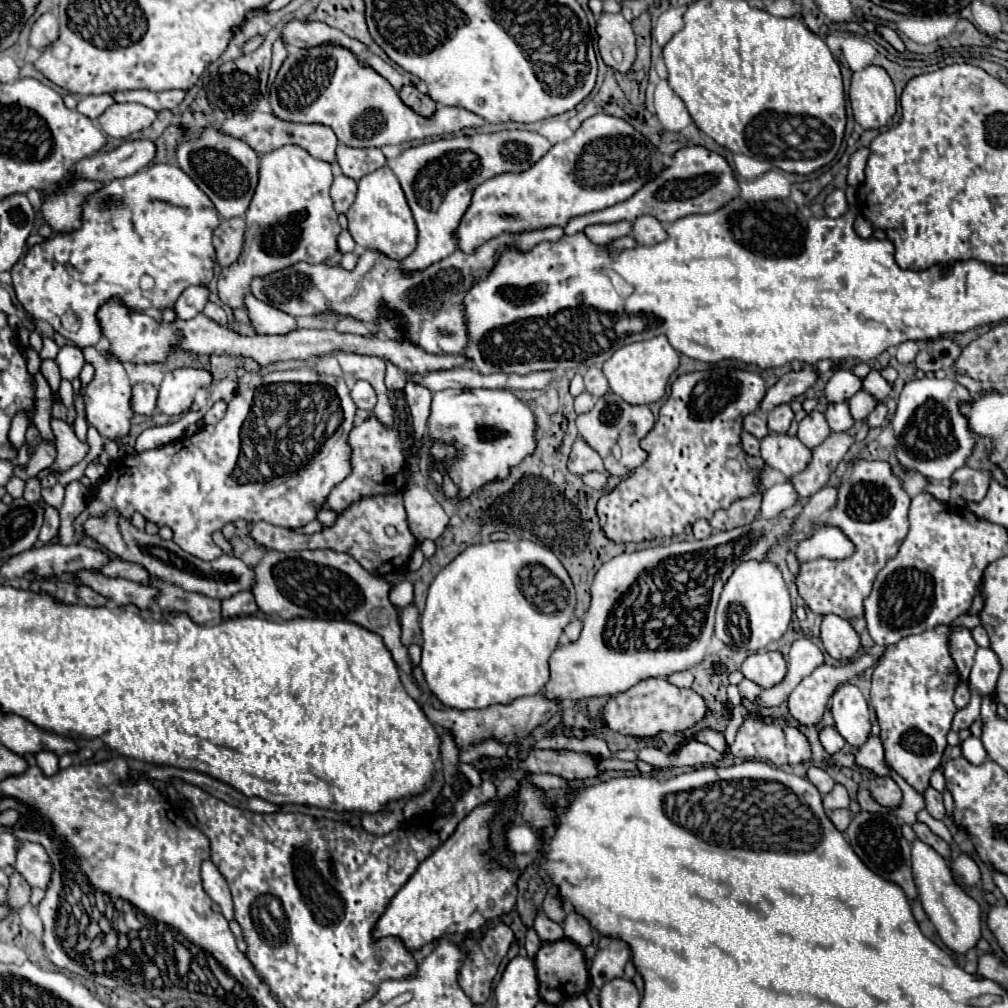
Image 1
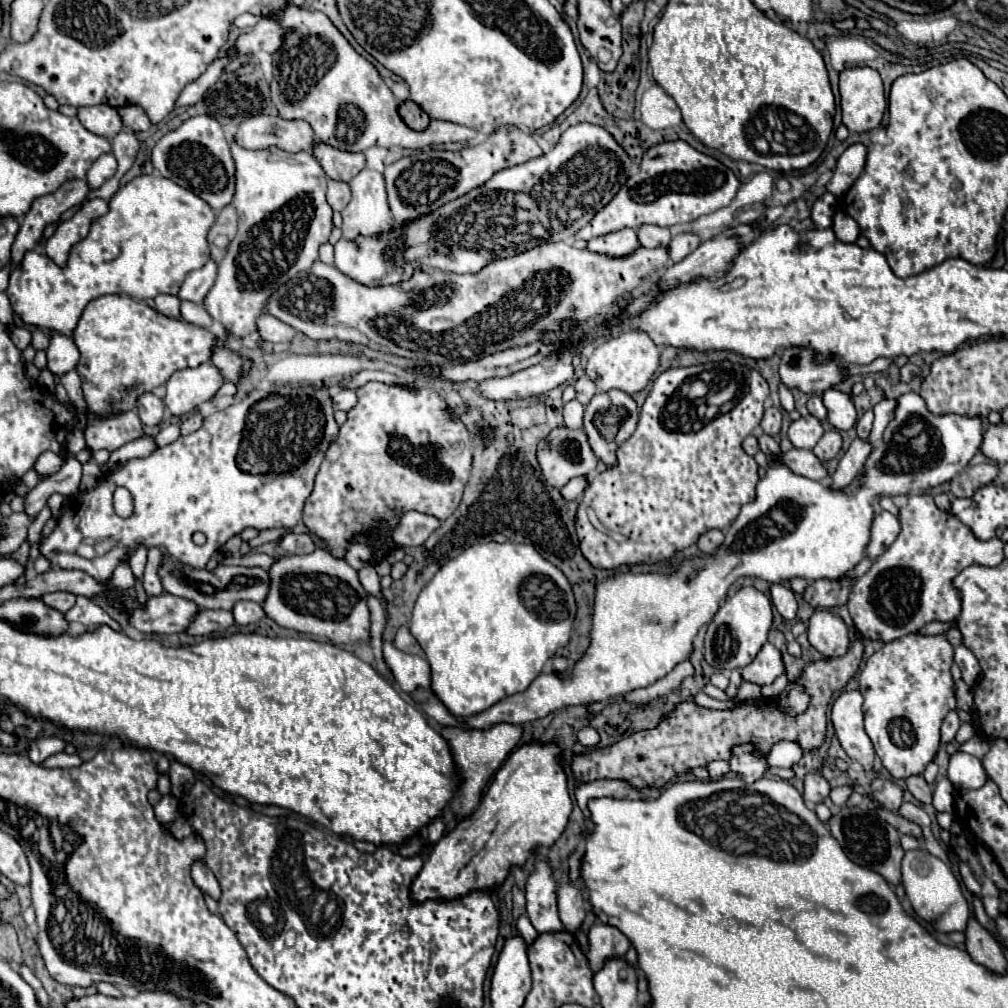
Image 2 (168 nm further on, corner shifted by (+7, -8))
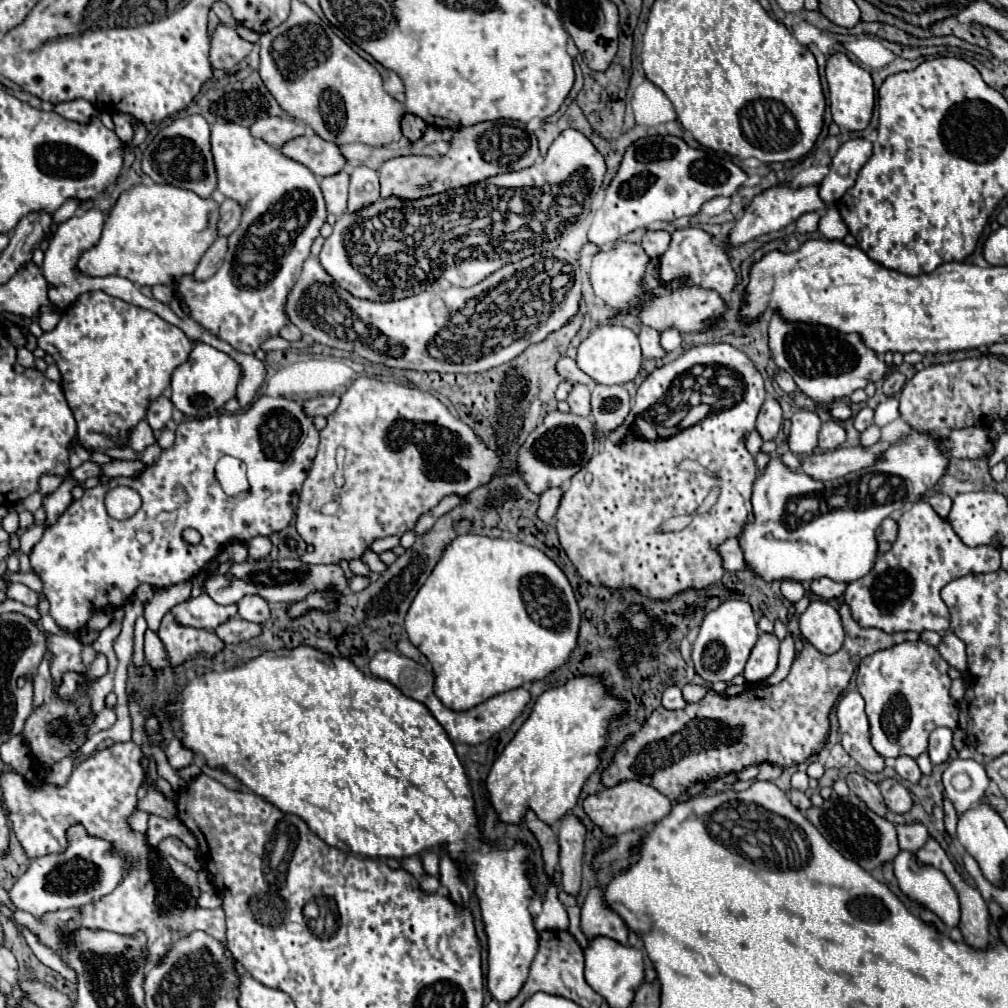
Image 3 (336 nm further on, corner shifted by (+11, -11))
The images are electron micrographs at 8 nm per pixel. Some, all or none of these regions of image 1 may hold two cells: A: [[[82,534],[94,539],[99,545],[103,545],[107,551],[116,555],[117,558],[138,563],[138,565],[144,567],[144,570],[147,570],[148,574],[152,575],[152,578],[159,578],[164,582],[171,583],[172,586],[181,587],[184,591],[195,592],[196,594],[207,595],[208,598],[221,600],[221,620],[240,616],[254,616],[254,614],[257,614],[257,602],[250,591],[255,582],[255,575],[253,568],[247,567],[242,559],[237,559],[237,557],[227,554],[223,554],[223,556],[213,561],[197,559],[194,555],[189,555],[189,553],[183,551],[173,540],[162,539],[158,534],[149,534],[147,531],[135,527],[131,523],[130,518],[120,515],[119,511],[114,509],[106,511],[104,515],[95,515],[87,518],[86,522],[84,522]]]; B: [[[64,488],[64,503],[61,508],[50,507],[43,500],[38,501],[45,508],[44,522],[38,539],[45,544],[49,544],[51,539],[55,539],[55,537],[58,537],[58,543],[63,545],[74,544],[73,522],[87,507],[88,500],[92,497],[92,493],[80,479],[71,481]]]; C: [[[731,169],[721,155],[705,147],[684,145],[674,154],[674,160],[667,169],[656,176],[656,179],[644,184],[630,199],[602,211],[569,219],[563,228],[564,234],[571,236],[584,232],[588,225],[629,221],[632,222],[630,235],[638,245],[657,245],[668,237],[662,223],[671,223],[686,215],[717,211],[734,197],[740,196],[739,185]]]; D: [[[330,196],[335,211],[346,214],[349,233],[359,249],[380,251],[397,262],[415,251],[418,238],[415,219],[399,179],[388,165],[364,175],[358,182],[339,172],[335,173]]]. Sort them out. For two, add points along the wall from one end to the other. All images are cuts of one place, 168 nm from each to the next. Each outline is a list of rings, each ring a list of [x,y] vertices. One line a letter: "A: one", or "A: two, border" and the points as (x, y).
A: two, border (249, 590), (241, 590), (221, 600)
B: two, border (58, 508), (59, 522), (58, 536)
C: two, border (632, 222), (643, 214), (650, 214), (661, 223)
D: two, border (358, 182), (354, 200), (346, 210), (346, 214)

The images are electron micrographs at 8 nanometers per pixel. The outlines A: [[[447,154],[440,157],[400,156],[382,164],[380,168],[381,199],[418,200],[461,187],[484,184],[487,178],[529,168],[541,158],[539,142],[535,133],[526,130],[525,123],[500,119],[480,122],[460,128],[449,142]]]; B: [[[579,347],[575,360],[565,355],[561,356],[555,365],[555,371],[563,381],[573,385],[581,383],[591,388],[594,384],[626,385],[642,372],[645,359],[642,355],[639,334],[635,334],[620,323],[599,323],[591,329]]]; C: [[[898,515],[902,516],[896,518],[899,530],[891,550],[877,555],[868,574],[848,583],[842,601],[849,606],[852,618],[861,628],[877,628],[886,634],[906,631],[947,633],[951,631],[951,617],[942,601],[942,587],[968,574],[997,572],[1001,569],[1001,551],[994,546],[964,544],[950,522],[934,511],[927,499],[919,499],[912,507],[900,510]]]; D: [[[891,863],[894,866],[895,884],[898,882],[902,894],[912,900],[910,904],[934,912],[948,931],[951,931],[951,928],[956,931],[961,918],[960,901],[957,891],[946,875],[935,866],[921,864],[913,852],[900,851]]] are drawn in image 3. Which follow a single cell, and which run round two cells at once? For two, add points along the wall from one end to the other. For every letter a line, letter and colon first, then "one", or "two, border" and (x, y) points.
A: one
B: two, border (575, 360), (575, 363), (594, 383)
C: one
D: one

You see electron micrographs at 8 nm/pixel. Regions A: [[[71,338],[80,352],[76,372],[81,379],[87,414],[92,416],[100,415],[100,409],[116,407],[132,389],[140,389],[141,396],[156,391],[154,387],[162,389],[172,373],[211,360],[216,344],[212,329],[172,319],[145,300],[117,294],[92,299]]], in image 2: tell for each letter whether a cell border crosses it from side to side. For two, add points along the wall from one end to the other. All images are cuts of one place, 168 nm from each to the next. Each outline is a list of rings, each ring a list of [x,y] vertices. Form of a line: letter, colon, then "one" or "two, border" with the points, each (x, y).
A: one

